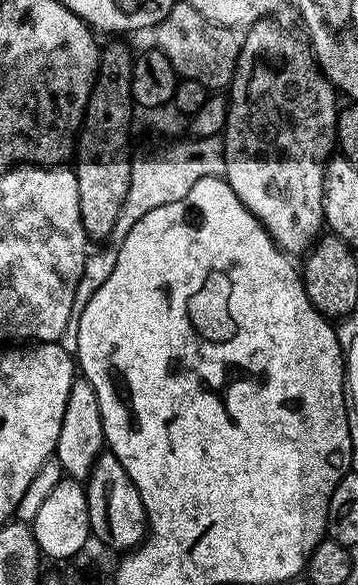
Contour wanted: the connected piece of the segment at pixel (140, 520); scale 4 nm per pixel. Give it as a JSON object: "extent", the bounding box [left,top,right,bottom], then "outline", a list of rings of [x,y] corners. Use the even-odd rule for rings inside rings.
{"extent":[84,452,149,552],"outline":[[[103,452],[95,460],[84,487],[92,537],[113,552],[137,549],[149,533],[149,517],[145,511],[143,496],[139,496],[139,488],[135,488],[131,476],[127,476],[127,468],[119,464],[112,452]]]}

